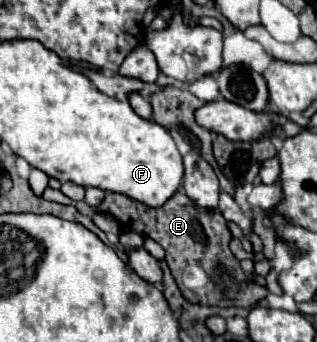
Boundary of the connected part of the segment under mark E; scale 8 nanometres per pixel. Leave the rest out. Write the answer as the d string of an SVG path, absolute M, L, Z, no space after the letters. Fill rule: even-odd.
M108 191L106 199L100 203L98 211L114 215L122 227L134 229L134 231L142 233L144 237L152 237L156 243L160 243L166 251L166 263L168 263L182 295L192 303L220 305L220 307L232 307L232 305L234 307L252 307L252 305L258 305L258 301L262 301L268 295L266 287L256 285L254 281L250 281L244 275L238 259L232 255L232 251L228 247L232 235L226 227L226 219L222 217L222 213L216 209L214 211L198 209L184 193L176 193L166 205L152 209L126 195ZM190 263L200 265L208 275L208 285L202 291L190 291L182 285L182 265L190 265Z

